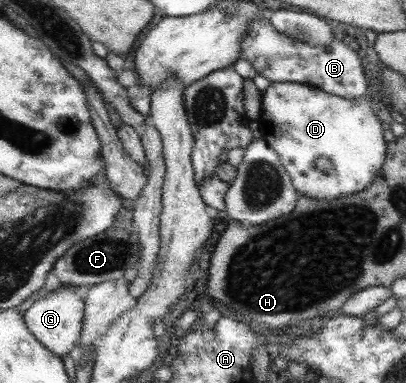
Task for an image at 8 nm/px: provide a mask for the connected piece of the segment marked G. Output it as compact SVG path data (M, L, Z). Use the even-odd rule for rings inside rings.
M62 284L59 288L48 291L44 296L36 299L22 315L28 331L36 338L36 341L60 358L75 352L75 348L79 345L83 318L83 300L68 287L72 285Z

